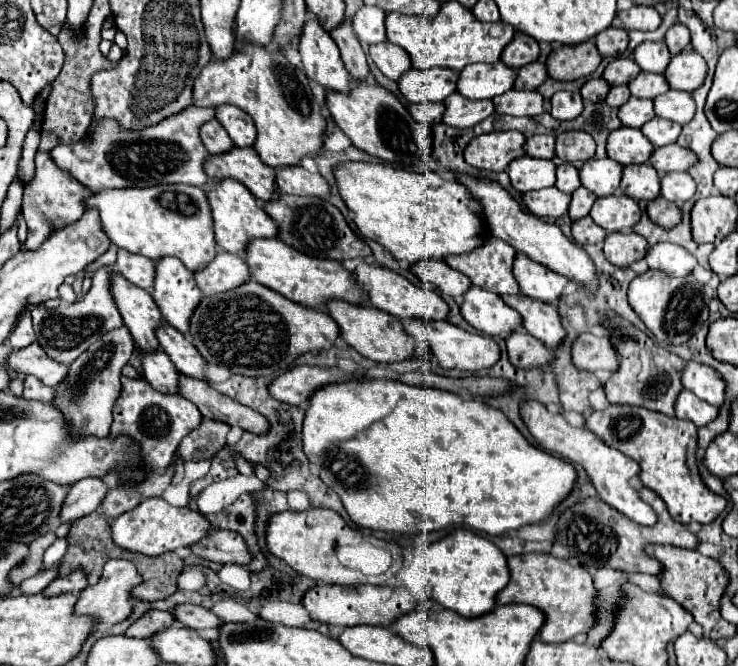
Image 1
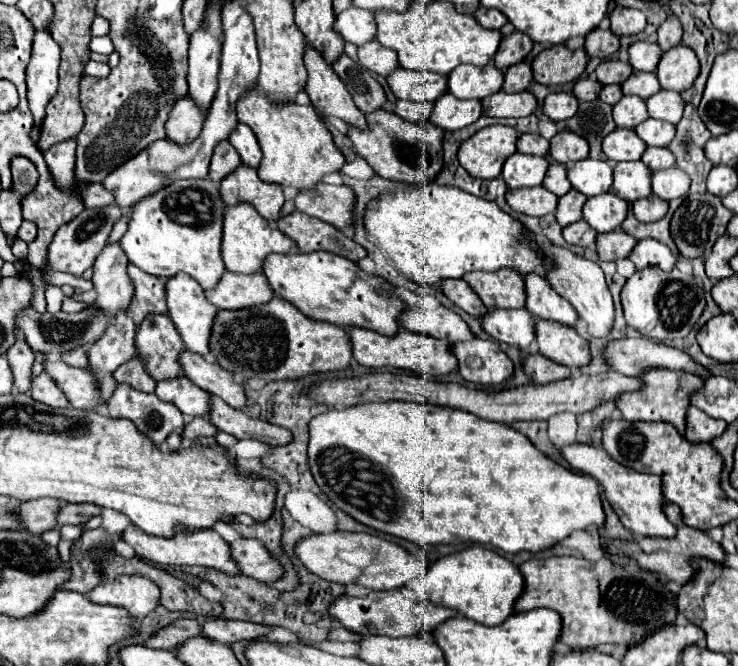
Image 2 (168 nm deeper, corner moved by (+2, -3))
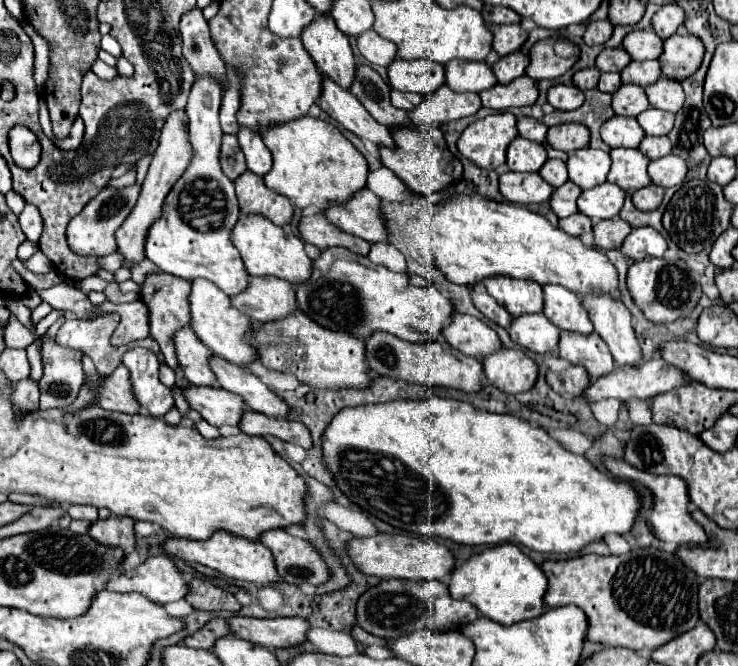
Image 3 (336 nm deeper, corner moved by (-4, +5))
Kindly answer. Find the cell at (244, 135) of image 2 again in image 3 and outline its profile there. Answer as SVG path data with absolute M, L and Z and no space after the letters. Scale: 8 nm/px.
M240 128L238 142L246 156L248 170L258 176L266 176L272 168L272 156L266 144L262 142L262 136L254 136L254 132L246 132L246 128Z

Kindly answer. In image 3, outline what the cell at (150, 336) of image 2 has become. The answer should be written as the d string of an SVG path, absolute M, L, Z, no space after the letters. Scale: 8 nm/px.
M186 326L180 332L176 332L174 342L176 342L178 360L186 378L194 386L218 386L218 380L210 370L210 362L208 362L212 356L212 350L198 340L192 328Z

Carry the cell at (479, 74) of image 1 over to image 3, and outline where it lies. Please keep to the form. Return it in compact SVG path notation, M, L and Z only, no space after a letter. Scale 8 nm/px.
M450 60L446 66L446 84L454 92L482 92L496 84L496 76L486 62Z

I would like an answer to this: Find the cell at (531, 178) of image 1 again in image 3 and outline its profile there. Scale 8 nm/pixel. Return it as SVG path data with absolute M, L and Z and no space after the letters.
M518 136L508 146L508 168L514 172L538 172L546 160L546 150L538 142Z

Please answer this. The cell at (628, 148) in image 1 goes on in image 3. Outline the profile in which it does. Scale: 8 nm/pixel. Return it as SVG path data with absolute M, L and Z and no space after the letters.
M612 116L602 124L600 136L610 148L636 148L644 138L644 130L636 118Z

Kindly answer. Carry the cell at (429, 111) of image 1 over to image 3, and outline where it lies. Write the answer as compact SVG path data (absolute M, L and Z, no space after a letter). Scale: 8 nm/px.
M392 90L390 102L392 102L392 106L396 106L396 108L412 110L412 108L416 108L416 106L422 102L422 96L420 96L420 94L412 94L412 92L406 94L406 92L400 92L400 90Z

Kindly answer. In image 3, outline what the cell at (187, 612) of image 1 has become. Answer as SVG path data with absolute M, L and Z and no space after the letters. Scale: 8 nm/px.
M230 618L230 628L242 640L268 646L270 650L292 648L306 640L310 624L302 618Z

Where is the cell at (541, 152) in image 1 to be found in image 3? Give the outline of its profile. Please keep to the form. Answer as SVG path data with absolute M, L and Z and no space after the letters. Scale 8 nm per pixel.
M520 118L516 122L516 128L518 128L518 134L522 138L534 140L534 142L540 142L540 144L544 142L546 132L548 132L548 128L540 120L536 120L536 118Z

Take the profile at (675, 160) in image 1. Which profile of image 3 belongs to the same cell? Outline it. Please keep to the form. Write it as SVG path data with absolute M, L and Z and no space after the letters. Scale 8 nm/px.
M644 136L638 150L650 158L650 160L656 160L656 158L662 158L666 154L672 152L672 144L668 140L668 136Z

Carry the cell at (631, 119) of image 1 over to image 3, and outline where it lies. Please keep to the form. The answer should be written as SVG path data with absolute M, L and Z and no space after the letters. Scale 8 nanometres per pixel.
M626 84L612 94L612 108L618 116L638 116L648 106L650 102L646 100L646 92L642 86Z

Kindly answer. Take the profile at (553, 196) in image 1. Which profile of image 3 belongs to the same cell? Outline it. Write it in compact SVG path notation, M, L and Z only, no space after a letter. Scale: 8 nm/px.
M508 170L500 176L500 194L514 204L546 202L554 188L540 174L522 174Z

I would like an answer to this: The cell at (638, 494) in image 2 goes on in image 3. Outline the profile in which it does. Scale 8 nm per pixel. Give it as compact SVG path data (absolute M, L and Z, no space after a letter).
M604 460L604 464L606 464L606 468L616 478L640 482L646 488L652 490L652 494L654 494L656 500L654 500L654 510L650 514L650 522L648 524L650 524L650 530L654 532L656 538L660 538L662 542L674 542L674 544L680 544L680 546L686 546L686 544L694 544L694 546L708 544L706 532L702 532L702 526L688 512L688 504L690 504L688 486L686 486L686 482L680 476L658 476L658 474L650 474L650 472L644 472L644 470L636 470L630 464L620 462L620 460Z

